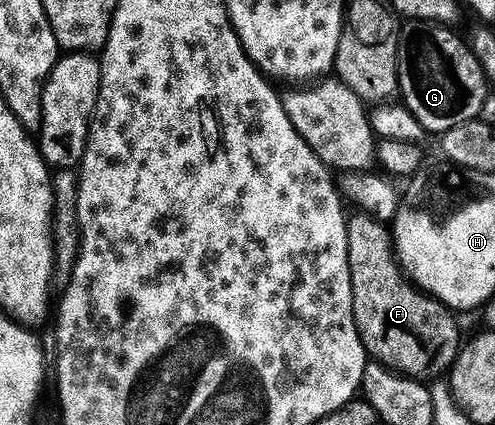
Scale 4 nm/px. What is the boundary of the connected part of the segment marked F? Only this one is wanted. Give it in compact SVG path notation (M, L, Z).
M355 213L348 222L348 264L352 272L352 300L354 319L367 355L377 365L401 374L404 378L430 380L433 374L445 375L453 367L460 353L458 322L449 306L431 298L406 277L392 249L392 238L387 227L368 213Z

